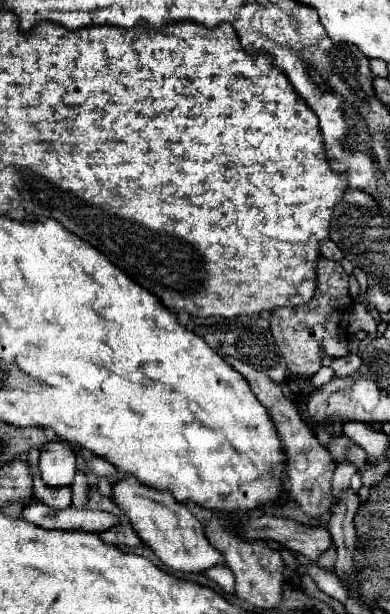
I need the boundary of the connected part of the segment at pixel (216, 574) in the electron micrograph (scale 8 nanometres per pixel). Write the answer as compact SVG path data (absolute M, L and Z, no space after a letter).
M215 566L215 568L207 570L207 576L213 582L217 582L227 594L235 592L235 578L233 578L233 572L227 566Z

